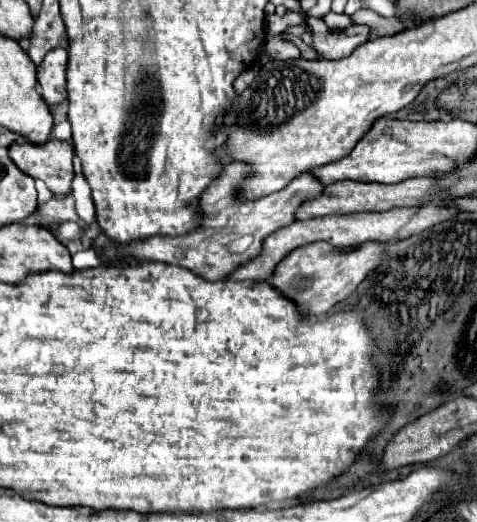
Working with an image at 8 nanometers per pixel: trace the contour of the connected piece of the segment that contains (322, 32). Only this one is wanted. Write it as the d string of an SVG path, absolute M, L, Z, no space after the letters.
M307 17L306 22L312 29L312 49L320 59L328 61L348 57L370 37L370 27L366 25L352 25L346 27L342 33L332 33L320 18Z

